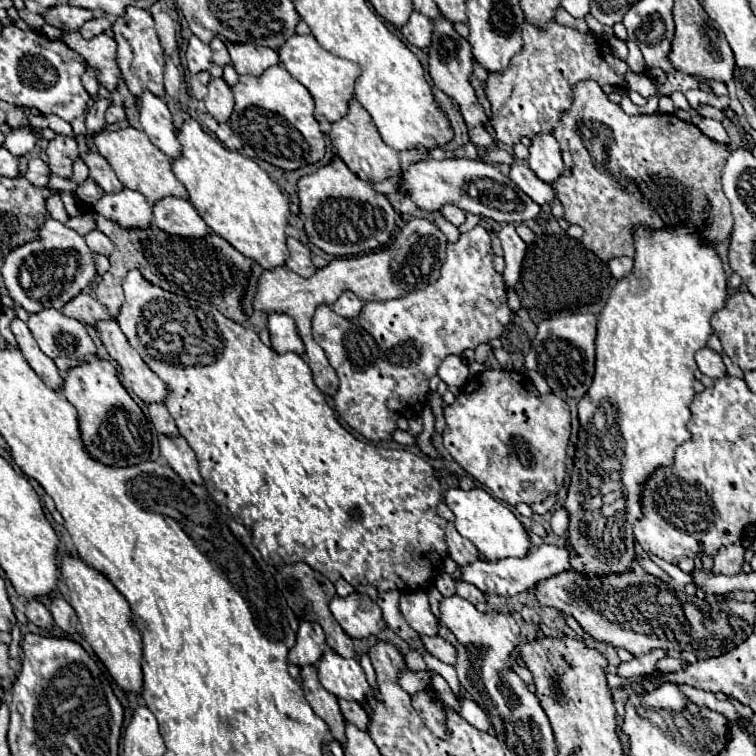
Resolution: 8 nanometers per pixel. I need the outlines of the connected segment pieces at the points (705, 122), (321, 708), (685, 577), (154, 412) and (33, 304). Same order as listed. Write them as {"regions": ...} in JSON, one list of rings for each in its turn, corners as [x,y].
{"regions":[[[[697,119],[697,127],[709,139],[713,139],[717,143],[729,143],[729,137],[727,137],[727,133],[725,133],[725,129],[723,129],[723,125],[719,121],[715,121],[715,119]]],[[[313,665],[301,669],[301,687],[305,691],[305,699],[309,701],[311,709],[319,717],[325,717],[323,721],[329,725],[335,741],[339,741],[341,747],[345,747],[345,719],[341,715],[337,697],[327,689],[323,689],[317,677],[317,669]]],[[[647,553],[649,559],[656,563],[660,568],[670,574],[671,578],[675,582],[675,587],[683,587],[687,584],[693,584],[692,577],[689,573],[684,573],[677,565],[667,563],[663,559],[653,555],[652,553]]],[[[151,403],[149,405],[149,417],[151,417],[157,433],[167,435],[167,437],[177,437],[179,435],[179,429],[177,429],[173,417],[169,415],[169,411],[163,403]]],[[[51,217],[39,229],[39,239],[13,249],[1,269],[11,299],[27,313],[39,313],[47,307],[63,309],[63,305],[91,285],[97,275],[95,253],[87,247],[85,239]]]]}

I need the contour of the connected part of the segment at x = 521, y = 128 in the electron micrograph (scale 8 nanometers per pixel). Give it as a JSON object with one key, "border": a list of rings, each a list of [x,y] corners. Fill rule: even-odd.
{"border":[[[555,21],[545,29],[525,23],[523,41],[523,49],[515,53],[507,71],[489,75],[485,89],[493,111],[493,121],[487,121],[487,127],[503,145],[513,147],[521,137],[531,139],[537,133],[551,133],[563,113],[571,109],[573,87],[585,79],[597,81],[601,87],[613,85],[625,91],[637,91],[643,97],[655,95],[651,77],[647,73],[633,73],[627,63],[613,53],[609,43],[593,33],[581,33]]]}

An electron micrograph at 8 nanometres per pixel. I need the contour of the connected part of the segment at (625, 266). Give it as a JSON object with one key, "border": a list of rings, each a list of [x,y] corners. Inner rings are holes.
{"border":[[[617,257],[617,259],[611,259],[609,261],[609,269],[611,269],[611,275],[615,279],[623,279],[631,273],[633,269],[633,259],[631,257]]]}

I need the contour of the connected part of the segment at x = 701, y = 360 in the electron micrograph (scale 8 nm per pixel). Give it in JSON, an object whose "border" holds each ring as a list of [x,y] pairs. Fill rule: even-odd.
{"border":[[[703,347],[701,351],[697,351],[695,353],[695,361],[697,361],[697,367],[701,369],[701,373],[707,375],[707,377],[711,377],[711,379],[719,379],[719,377],[727,375],[725,365],[721,361],[721,355],[715,353],[709,347]]]}

